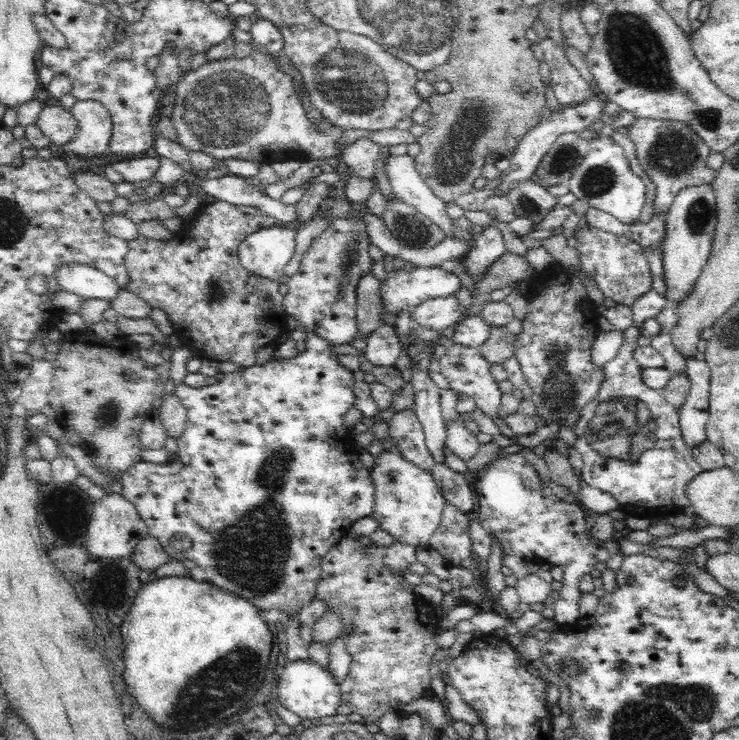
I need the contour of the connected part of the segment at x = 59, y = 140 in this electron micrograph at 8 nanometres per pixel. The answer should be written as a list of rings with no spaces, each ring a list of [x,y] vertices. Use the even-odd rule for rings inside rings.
[[[45,106],[35,125],[50,142],[63,145],[74,138],[78,128],[74,115],[62,106]]]

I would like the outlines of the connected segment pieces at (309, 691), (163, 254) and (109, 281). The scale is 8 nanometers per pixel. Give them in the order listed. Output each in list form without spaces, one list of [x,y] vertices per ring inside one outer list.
[[[306,660],[287,662],[282,674],[277,677],[277,696],[284,708],[290,710],[304,720],[317,722],[320,718],[334,716],[336,709],[341,705],[341,688],[335,681],[331,671],[318,664]]]
[[[217,199],[210,204],[204,204],[195,210],[193,218],[189,221],[185,221],[184,226],[182,226],[179,232],[174,234],[170,240],[146,239],[140,236],[139,238],[136,238],[136,240],[129,242],[128,254],[125,256],[125,267],[129,274],[129,283],[123,289],[138,295],[144,302],[147,302],[152,309],[158,308],[159,310],[164,311],[165,314],[168,314],[168,317],[170,317],[170,320],[172,321],[172,326],[174,326],[174,333],[180,336],[186,344],[192,346],[192,348],[196,350],[196,354],[200,357],[215,360],[218,363],[234,362],[239,369],[248,368],[252,366],[252,364],[256,364],[256,352],[258,352],[259,348],[269,345],[277,345],[276,340],[288,330],[287,320],[289,315],[284,311],[284,295],[278,291],[280,282],[270,280],[269,278],[262,278],[261,276],[246,270],[239,259],[238,249],[240,243],[242,243],[249,234],[252,234],[261,228],[268,228],[269,226],[274,226],[276,224],[277,220],[274,217],[267,215],[263,210],[254,206],[236,206],[229,202]]]
[[[78,262],[64,263],[55,270],[53,279],[60,289],[83,299],[114,300],[121,291],[113,277],[94,265]]]

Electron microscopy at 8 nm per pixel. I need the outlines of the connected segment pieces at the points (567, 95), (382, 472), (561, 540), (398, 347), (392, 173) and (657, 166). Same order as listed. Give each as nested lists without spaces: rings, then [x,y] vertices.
[[[550,38],[542,39],[540,47],[543,50],[545,61],[548,63],[550,71],[552,72],[554,95],[556,95],[558,103],[560,103],[562,107],[572,107],[586,103],[594,96],[589,83],[582,79],[578,70],[572,67],[572,64],[567,60],[563,48],[559,48]]]
[[[395,447],[390,451],[383,449],[374,461],[370,476],[375,486],[375,510],[371,516],[378,522],[378,528],[386,530],[395,542],[428,547],[439,528],[446,503],[432,472],[404,460]]]
[[[518,452],[492,460],[486,468],[482,468],[472,480],[472,489],[476,497],[475,520],[486,530],[492,540],[500,540],[504,555],[514,555],[528,562],[548,563],[550,566],[559,566],[564,571],[562,597],[553,604],[555,621],[558,625],[572,624],[582,615],[579,613],[578,597],[580,593],[580,578],[592,572],[599,562],[596,555],[600,548],[590,541],[586,534],[586,519],[588,513],[580,508],[578,501],[568,503],[552,493],[550,484],[540,479],[536,470],[528,461],[525,453]]]
[[[386,322],[382,326],[378,326],[366,339],[366,348],[363,353],[357,352],[351,343],[335,345],[332,350],[338,355],[364,356],[376,366],[394,366],[405,350],[396,331],[396,327],[392,323]]]
[[[390,154],[386,158],[384,170],[392,185],[391,191],[396,197],[428,217],[446,233],[446,237],[454,237],[456,221],[447,215],[445,202],[434,194],[416,171],[414,157],[408,154]]]
[[[635,118],[627,127],[628,136],[635,144],[636,158],[644,173],[656,185],[653,211],[666,214],[679,190],[688,186],[713,184],[717,174],[708,168],[707,161],[711,150],[695,132],[678,121],[654,121]]]

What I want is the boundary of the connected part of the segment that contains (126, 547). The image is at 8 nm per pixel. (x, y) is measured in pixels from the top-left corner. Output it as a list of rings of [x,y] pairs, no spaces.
[[[114,488],[106,492],[93,506],[92,519],[86,534],[86,551],[94,558],[128,558],[134,553],[136,546],[148,536],[148,527],[140,519],[136,507],[122,498],[118,488]]]

